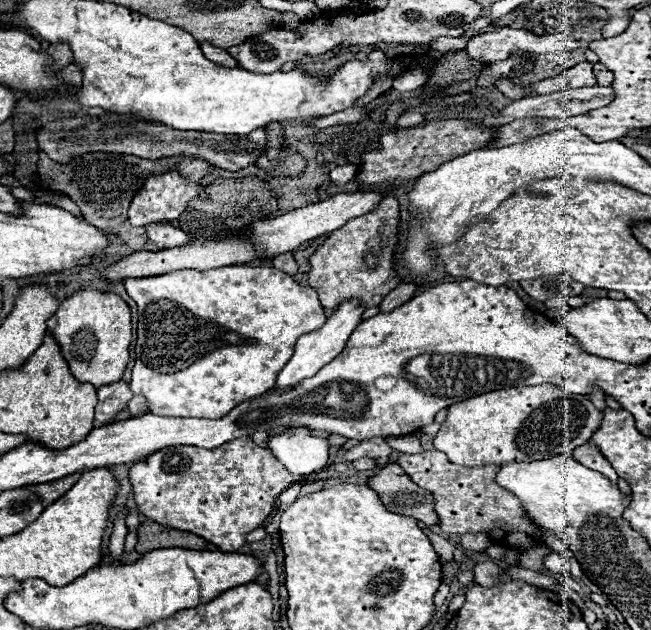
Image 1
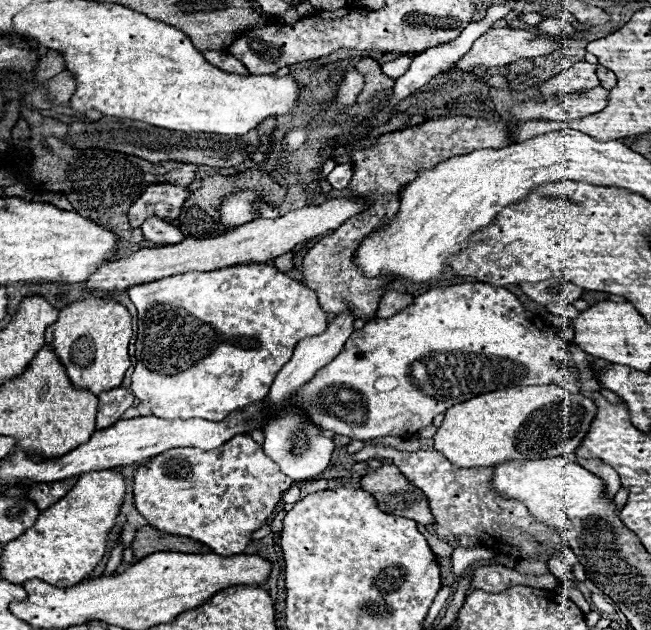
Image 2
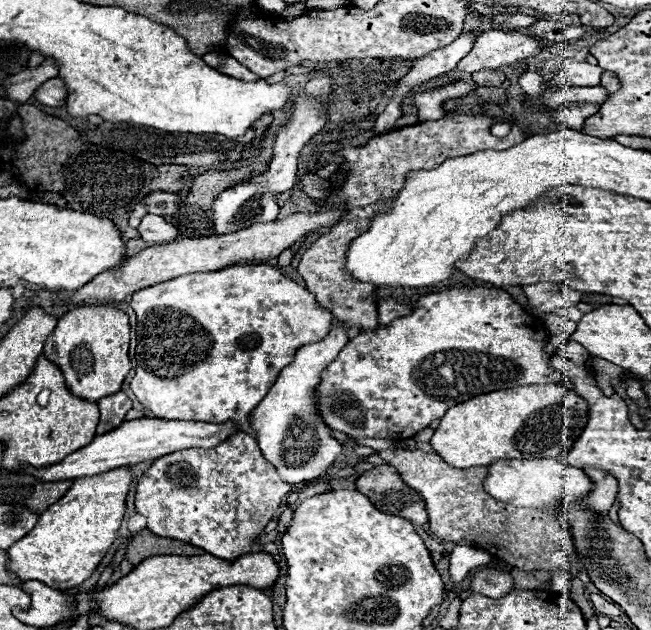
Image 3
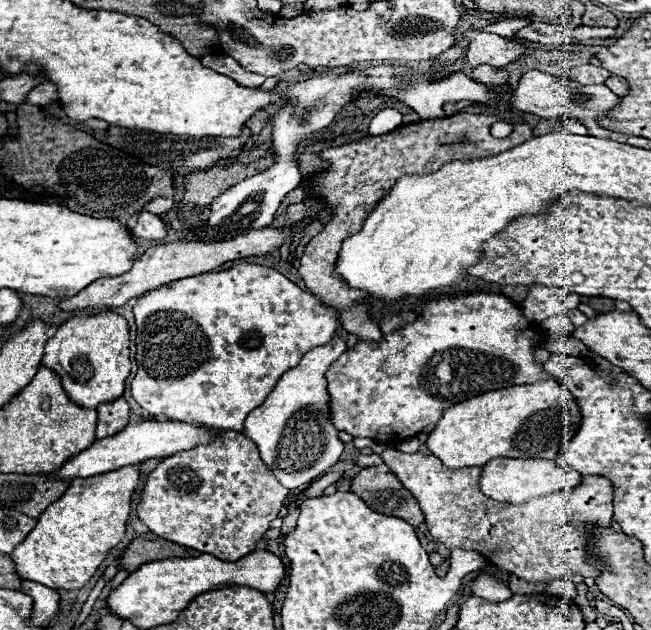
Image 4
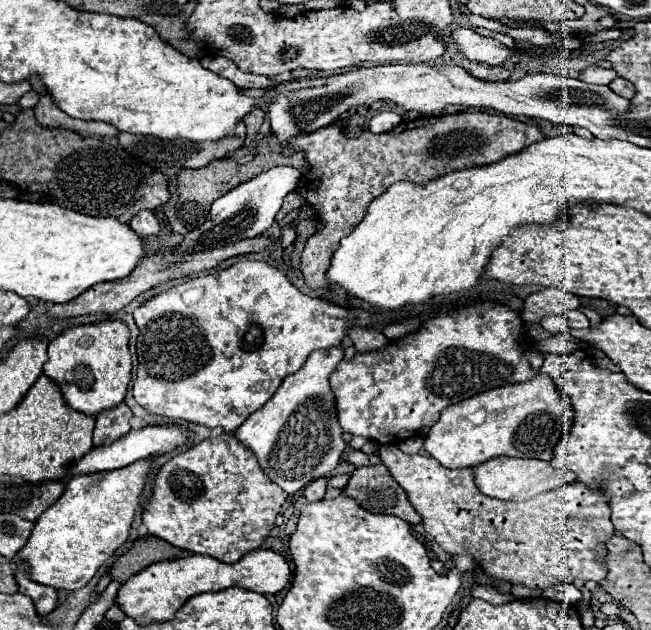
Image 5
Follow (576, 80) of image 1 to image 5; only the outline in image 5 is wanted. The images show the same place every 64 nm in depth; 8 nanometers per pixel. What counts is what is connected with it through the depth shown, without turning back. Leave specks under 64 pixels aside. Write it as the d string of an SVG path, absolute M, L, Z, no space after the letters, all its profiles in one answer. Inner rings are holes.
M588 68L580 74L580 80L590 82L590 84L610 84L616 78L618 78L618 74L614 74L614 70L606 70L606 68Z

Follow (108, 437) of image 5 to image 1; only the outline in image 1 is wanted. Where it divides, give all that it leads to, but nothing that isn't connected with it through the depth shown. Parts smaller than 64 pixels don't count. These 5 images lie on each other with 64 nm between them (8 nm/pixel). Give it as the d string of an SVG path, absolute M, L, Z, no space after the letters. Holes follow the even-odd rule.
M114 382L114 386L98 388L98 406L96 406L96 424L106 426L114 422L114 416L122 412L132 400L132 392L126 382Z

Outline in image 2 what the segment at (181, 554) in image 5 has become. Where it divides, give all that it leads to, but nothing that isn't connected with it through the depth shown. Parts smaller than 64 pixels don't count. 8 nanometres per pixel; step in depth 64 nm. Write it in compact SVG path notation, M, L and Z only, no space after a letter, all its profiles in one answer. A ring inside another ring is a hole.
M142 526L136 530L136 538L132 542L132 552L136 560L146 558L154 552L184 552L184 554L204 554L211 551L202 546L200 542L194 542L190 538L178 538L172 534L158 534L152 526Z

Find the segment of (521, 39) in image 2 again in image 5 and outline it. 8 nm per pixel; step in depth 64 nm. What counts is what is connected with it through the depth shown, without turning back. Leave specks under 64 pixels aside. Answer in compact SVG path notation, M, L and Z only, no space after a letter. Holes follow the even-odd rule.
M456 28L450 34L452 44L458 46L458 50L468 58L468 60L478 60L486 62L490 66L500 66L510 58L510 50L502 46L500 42L492 38L484 38L476 34L470 28Z

